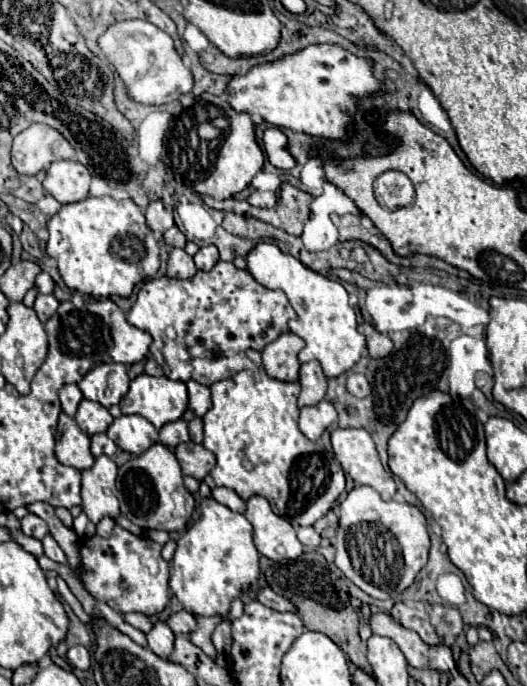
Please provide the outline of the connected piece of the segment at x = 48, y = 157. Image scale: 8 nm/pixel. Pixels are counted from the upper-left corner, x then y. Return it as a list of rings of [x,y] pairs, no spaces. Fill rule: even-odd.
[[[32,124],[32,128],[20,132],[12,146],[12,166],[24,176],[46,170],[56,160],[74,160],[74,156],[68,140],[44,124]]]

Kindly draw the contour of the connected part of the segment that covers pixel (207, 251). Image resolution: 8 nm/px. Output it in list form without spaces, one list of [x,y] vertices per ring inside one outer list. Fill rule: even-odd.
[[[202,246],[202,248],[198,250],[198,254],[194,256],[196,268],[198,268],[198,270],[204,270],[204,272],[212,270],[218,260],[220,260],[220,256],[218,256],[218,248],[216,248],[216,246]]]

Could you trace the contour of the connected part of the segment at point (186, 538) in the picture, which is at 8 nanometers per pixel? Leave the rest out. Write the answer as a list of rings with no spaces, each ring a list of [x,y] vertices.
[[[214,498],[200,502],[202,516],[178,540],[172,558],[170,592],[192,616],[220,616],[228,620],[230,602],[240,598],[260,578],[258,550],[252,538],[252,524],[244,514],[232,512]]]

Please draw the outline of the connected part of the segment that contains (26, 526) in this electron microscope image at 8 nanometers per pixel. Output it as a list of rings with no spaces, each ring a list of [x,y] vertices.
[[[26,514],[26,516],[20,520],[20,524],[22,524],[22,532],[24,532],[26,536],[34,536],[34,538],[42,540],[42,538],[48,534],[48,524],[46,524],[42,518],[38,518],[36,514]]]

